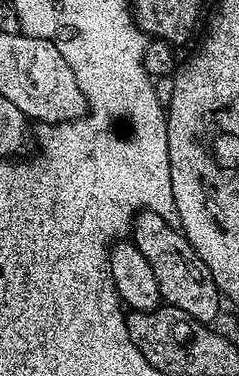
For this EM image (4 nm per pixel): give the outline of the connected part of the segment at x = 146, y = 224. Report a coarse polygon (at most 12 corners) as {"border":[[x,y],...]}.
{"border":[[137,213],[130,237],[161,302],[212,323],[221,291],[169,218]]}

